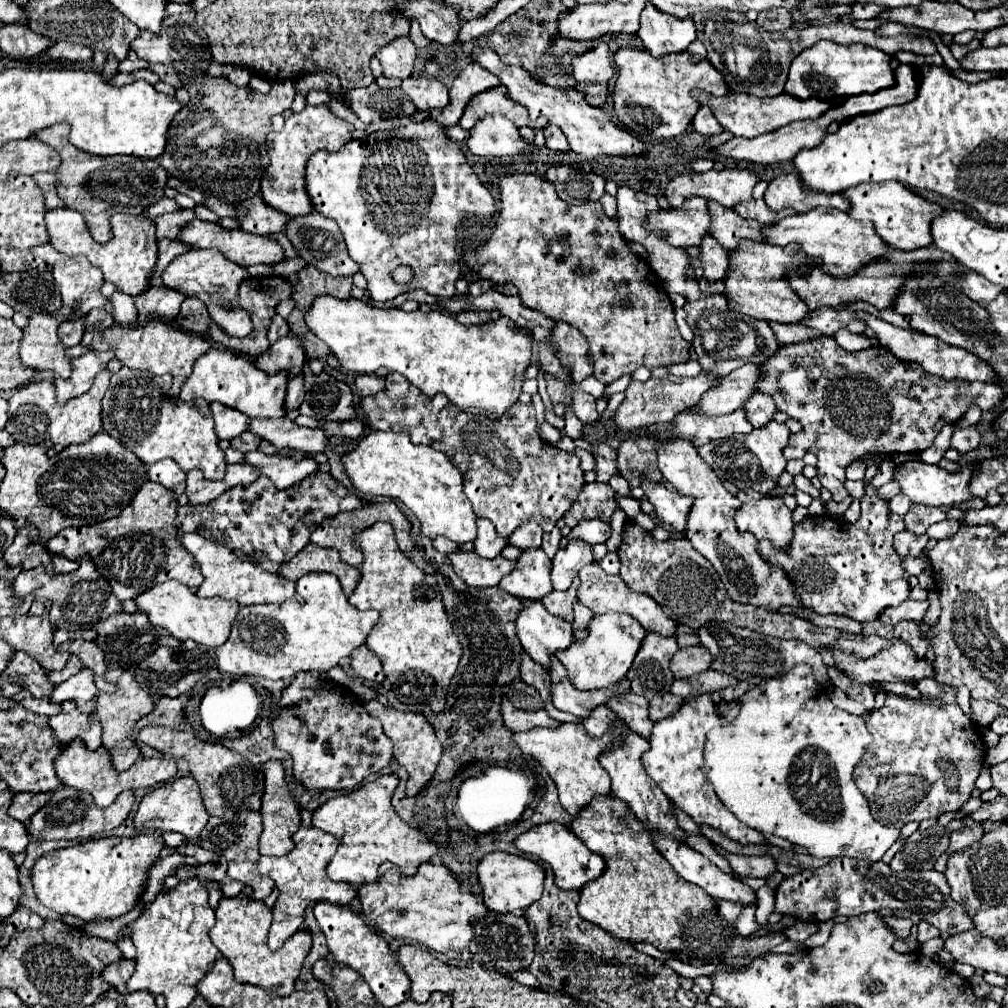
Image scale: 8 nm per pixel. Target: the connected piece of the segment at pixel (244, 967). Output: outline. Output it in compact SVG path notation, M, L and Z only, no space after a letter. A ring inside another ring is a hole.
M223 897L219 907L215 909L217 921L209 931L211 941L221 951L221 955L231 963L235 971L235 979L239 983L263 987L279 997L291 995L295 979L299 977L303 959L311 949L311 935L307 931L297 931L285 945L277 951L269 951L267 947L267 929L271 921L271 909L265 907L263 901L255 901L251 897Z

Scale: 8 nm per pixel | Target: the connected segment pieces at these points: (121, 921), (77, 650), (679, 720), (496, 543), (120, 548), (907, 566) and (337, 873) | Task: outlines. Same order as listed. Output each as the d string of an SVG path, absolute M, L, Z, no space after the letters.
M141 903L137 905L132 911L129 911L121 917L117 917L113 920L101 920L88 922L84 926L83 930L90 935L99 937L106 941L116 942L119 939L124 924L132 923L139 918L145 910L145 904Z
M69 639L65 643L59 645L61 651L67 651L71 655L77 655L83 663L85 669L91 669L93 671L93 677L95 677L95 683L97 683L97 689L99 691L115 691L115 685L107 683L103 679L103 673L105 673L105 663L103 663L103 651L93 643L93 641L83 641L83 639Z
M709 693L705 695L691 695L689 699L683 701L683 705L669 717L657 721L653 725L651 737L649 737L649 751L645 751L643 755L643 767L649 773L649 777L663 789L663 793L677 803L687 815L693 817L693 821L697 825L705 823L711 825L719 831L723 831L729 839L739 841L743 845L747 843L765 843L763 835L753 831L751 827L745 827L745 823L741 823L715 795L713 785L707 781L707 777L703 775L703 743L705 743L705 735L709 729L713 729L715 725L726 725L723 717L717 717L713 713L713 699Z
M477 519L477 539L473 541L475 553L487 559L493 559L507 545L505 537L499 537L489 519Z
M145 481L121 515L89 527L69 527L61 531L61 535L49 539L47 551L53 555L65 555L73 561L87 555L95 569L111 583L111 589L119 601L133 599L135 595L167 579L175 579L191 589L197 589L203 575L193 555L189 555L189 551L185 551L179 543L175 517L177 497L173 491L161 487L159 483Z
M925 555L919 557L905 557L903 567L909 575L919 575L924 570Z
M381 775L363 787L327 799L313 811L313 827L323 829L339 839L339 849L327 865L327 875L333 881L351 885L377 879L377 867L383 861L395 863L403 875L413 875L417 867L437 855L437 847L417 829L409 827L391 805L391 795L397 787L397 775Z

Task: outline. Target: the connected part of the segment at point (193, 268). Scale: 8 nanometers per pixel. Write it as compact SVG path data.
M191 249L179 257L175 257L167 269L163 271L163 285L175 291L181 291L185 297L199 297L213 293L211 297L211 319L223 329L229 337L247 337L253 331L249 313L239 307L237 287L247 277L247 271L235 263L229 263L217 249Z

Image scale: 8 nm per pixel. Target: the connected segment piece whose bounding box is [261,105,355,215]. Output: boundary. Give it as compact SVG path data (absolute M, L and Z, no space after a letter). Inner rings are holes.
M307 105L301 113L291 115L285 121L285 127L281 133L269 133L267 155L269 155L269 167L265 169L265 175L261 177L261 197L265 197L265 203L269 207L277 207L277 211L285 211L287 215L307 215L313 211L311 201L305 193L305 163L309 155L313 155L319 149L325 151L339 151L349 139L353 139L353 125L347 121L335 117L325 105L311 107Z

